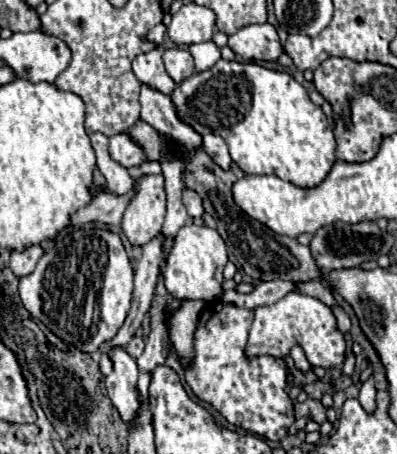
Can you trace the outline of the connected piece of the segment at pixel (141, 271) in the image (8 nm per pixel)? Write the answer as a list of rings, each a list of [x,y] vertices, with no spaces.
[[[162,235],[152,239],[148,245],[142,247],[142,259],[136,267],[136,279],[134,279],[134,297],[132,307],[128,311],[128,317],[122,325],[122,329],[116,333],[116,337],[110,341],[110,349],[120,345],[126,347],[128,341],[134,337],[136,329],[140,327],[144,315],[150,309],[150,301],[156,287],[156,277],[160,273],[160,259],[162,259]]]

